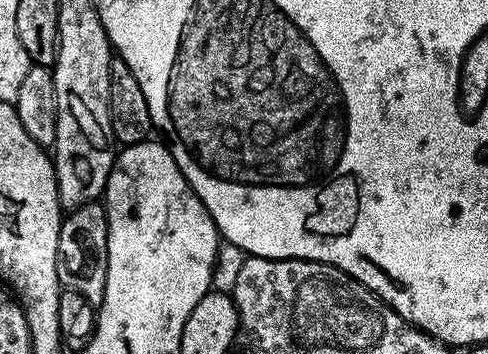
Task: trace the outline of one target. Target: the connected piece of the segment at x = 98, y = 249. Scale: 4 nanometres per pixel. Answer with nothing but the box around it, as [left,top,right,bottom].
[57,201,109,307]

